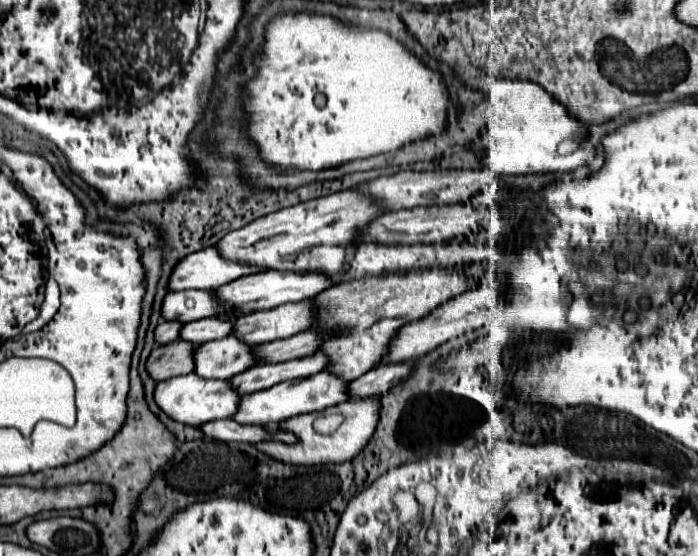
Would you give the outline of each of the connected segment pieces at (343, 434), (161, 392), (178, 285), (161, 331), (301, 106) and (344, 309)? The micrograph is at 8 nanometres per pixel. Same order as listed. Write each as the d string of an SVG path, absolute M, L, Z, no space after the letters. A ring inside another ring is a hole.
M367 398L367 400L349 400L347 404L337 404L335 408L327 408L323 412L311 412L307 416L297 416L295 420L287 420L287 424L279 424L281 428L291 428L291 432L299 432L299 436L303 436L303 444L295 444L295 448L263 448L269 456L275 456L277 460L289 462L289 464L331 464L331 462L347 462L353 456L357 456L363 446L371 440L377 424L381 418L381 402L379 398ZM327 414L341 414L345 416L343 424L331 432L331 434L319 434L313 428L313 422L319 416L327 416Z
M187 374L187 376L177 376L171 380L157 382L155 402L173 420L179 420L189 426L203 426L205 422L231 418L239 410L241 394L225 380L207 380L207 378L199 378L195 374Z
M215 248L199 250L185 256L173 270L169 288L171 290L217 290L233 280L249 274L265 272L261 266L247 266L223 258Z
M161 322L155 330L155 340L157 344L169 344L169 342L175 342L181 334L181 328L183 324L181 322Z
M277 14L265 26L265 40L259 56L255 58L255 68L257 74L243 86L241 96L243 110L247 114L247 136L259 148L261 160L269 166L277 166L279 174L289 170L319 172L339 168L353 160L397 152L405 144L441 134L449 126L449 116L455 108L443 76L427 68L399 40L391 38L383 30L349 26L327 14ZM317 94L325 94L327 98L323 108L317 108L313 102Z
M417 268L415 272L403 274L383 274L383 276L365 276L351 280L347 284L337 284L327 292L321 292L313 298L319 312L319 330L331 328L337 330L337 336L325 340L321 350L331 358L331 370L345 380L355 380L379 366L387 356L387 350L397 336L397 332L415 320L425 318L441 304L449 302L453 296L459 296L467 290L477 288L479 282L457 268Z

